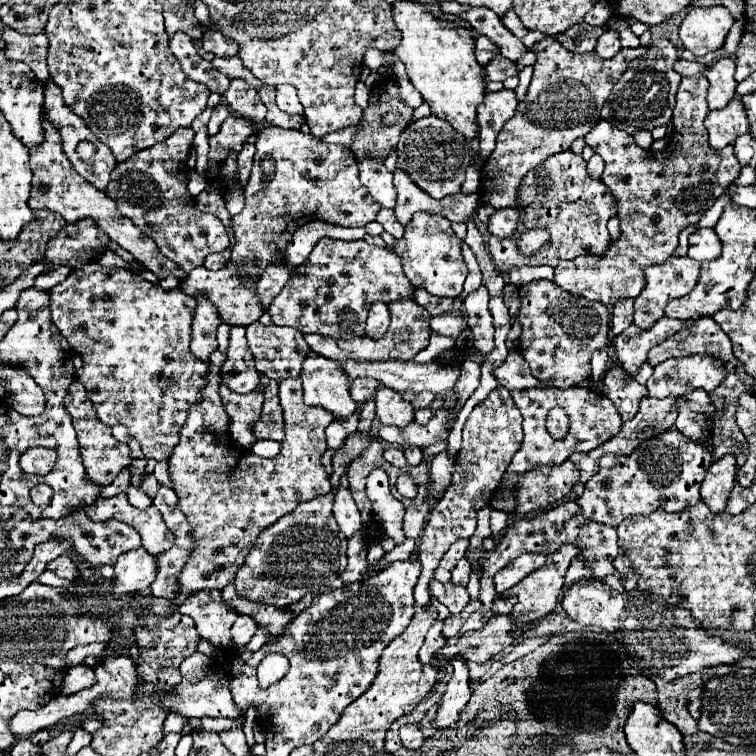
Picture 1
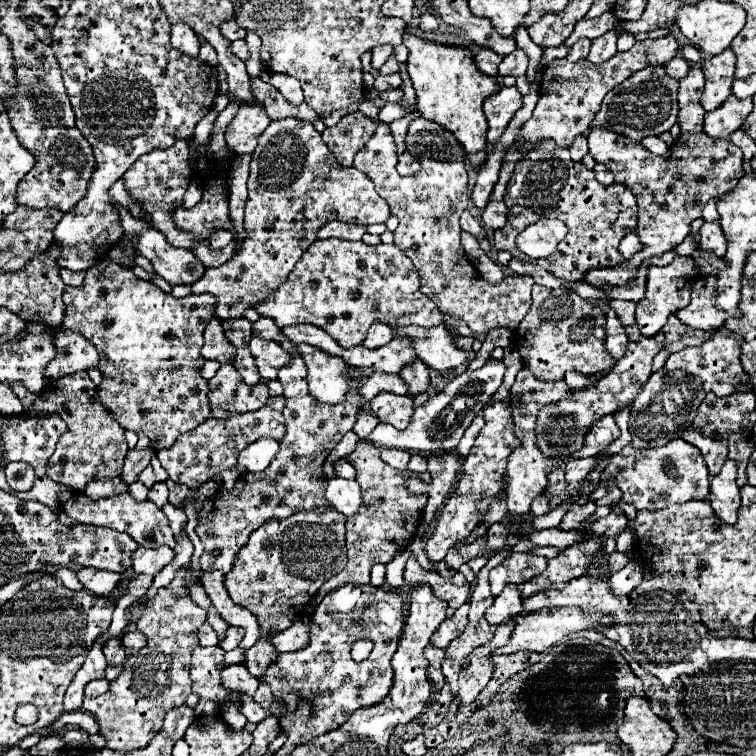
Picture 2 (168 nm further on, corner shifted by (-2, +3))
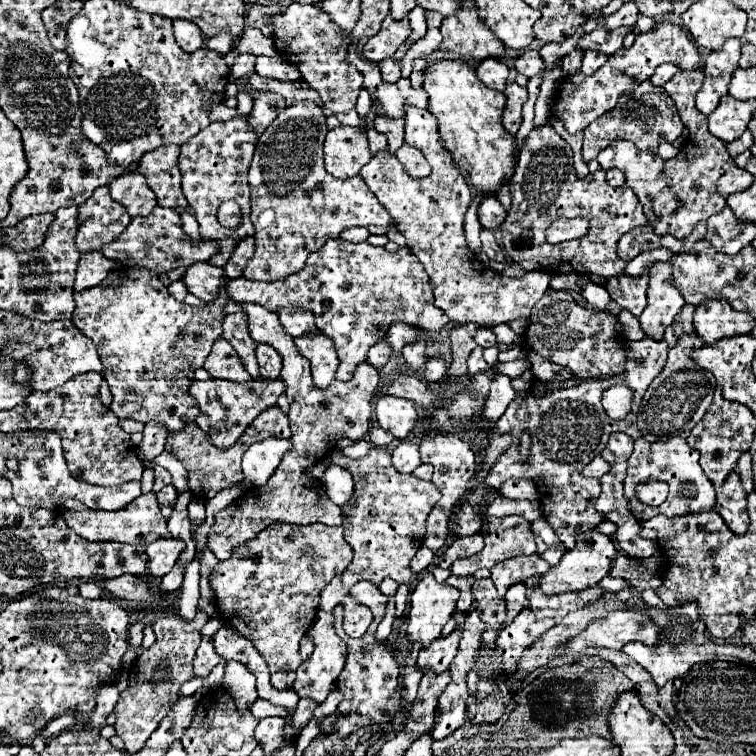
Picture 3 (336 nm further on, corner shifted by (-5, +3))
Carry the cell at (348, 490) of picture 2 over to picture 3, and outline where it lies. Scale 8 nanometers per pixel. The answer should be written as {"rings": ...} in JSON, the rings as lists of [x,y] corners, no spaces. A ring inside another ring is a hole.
{"rings":[[[331,465],[325,471],[325,475],[321,477],[321,485],[323,485],[327,497],[339,507],[347,505],[347,501],[353,497],[353,491],[355,491],[351,473],[347,473],[347,469],[343,469],[339,465]]]}

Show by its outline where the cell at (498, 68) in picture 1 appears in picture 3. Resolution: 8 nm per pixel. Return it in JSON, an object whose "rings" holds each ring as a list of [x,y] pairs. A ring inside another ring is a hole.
{"rings":[[[525,49],[517,59],[515,59],[515,69],[521,73],[521,75],[525,75],[525,77],[533,77],[533,75],[537,75],[537,73],[541,73],[543,71],[543,61],[541,61],[541,57],[539,57],[539,53],[537,51],[531,51],[531,49]]]}

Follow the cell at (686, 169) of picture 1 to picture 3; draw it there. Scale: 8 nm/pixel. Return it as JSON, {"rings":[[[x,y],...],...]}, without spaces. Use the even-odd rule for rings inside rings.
{"rings":[[[677,71],[675,77],[665,83],[665,89],[671,93],[671,99],[677,105],[683,125],[689,129],[689,137],[685,145],[679,149],[677,157],[661,159],[649,151],[639,151],[631,141],[611,141],[607,149],[603,149],[597,157],[603,169],[621,169],[627,177],[627,187],[639,197],[645,217],[649,219],[651,227],[659,235],[673,235],[677,239],[685,239],[691,235],[693,227],[699,221],[709,219],[711,215],[719,213],[727,205],[727,197],[735,191],[745,191],[753,177],[745,169],[737,167],[733,157],[727,153],[727,147],[721,139],[709,133],[707,117],[701,115],[695,107],[695,95],[703,87],[703,71]]]}

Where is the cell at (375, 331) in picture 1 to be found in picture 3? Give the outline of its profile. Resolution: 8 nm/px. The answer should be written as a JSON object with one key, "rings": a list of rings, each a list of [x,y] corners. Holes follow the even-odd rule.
{"rings":[[[383,339],[383,341],[375,343],[375,345],[369,349],[367,361],[369,361],[373,367],[379,369],[379,367],[383,367],[383,365],[387,363],[389,355],[391,355],[391,345],[387,345],[387,339]]]}

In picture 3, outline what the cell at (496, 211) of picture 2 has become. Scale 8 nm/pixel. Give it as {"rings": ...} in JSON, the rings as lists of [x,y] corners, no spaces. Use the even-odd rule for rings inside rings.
{"rings":[[[489,195],[483,199],[483,203],[479,205],[479,223],[485,229],[495,229],[499,227],[507,217],[507,209],[499,203],[499,199],[495,195]]]}

